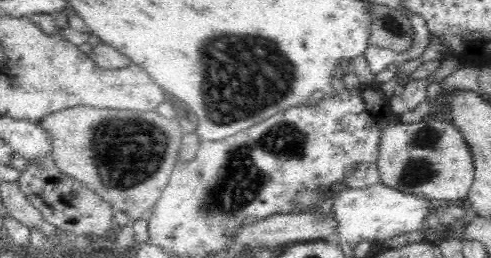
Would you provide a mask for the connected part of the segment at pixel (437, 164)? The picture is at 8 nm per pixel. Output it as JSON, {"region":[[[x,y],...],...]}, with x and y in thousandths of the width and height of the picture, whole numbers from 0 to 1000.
{"region":[[[906,469],[809,473],[784,484],[776,516],[776,570],[768,659],[780,721],[839,748],[862,771],[947,779],[967,702],[967,628],[943,519]]]}

